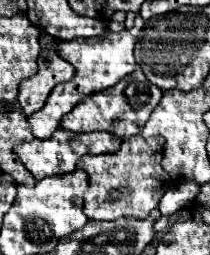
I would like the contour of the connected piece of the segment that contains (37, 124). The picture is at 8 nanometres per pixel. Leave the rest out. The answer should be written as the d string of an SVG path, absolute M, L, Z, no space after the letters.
M106 31L104 35L92 37L92 39L72 39L72 41L56 43L60 55L64 55L64 59L68 59L76 67L76 75L68 83L56 85L52 89L50 97L46 99L46 105L40 111L36 111L34 115L26 117L32 133L40 139L48 139L48 135L52 135L60 127L60 119L68 111L72 111L72 107L76 103L84 101L92 93L98 93L98 91L104 91L104 89L116 85L124 75L132 73L136 69L134 43L136 43L136 39L132 37L130 31L120 31L120 33Z

